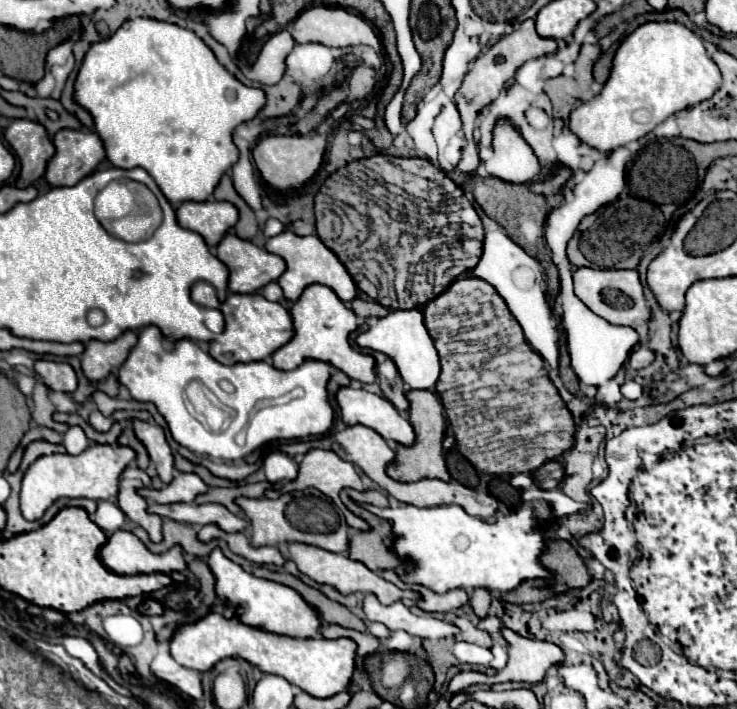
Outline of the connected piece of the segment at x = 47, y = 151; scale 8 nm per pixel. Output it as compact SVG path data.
M13 120L5 130L5 140L21 162L17 186L27 188L45 174L45 166L55 154L55 146L49 140L47 130L33 120Z

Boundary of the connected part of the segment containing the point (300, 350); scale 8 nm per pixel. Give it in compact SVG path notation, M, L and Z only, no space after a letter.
M311 284L305 288L301 298L291 308L291 318L295 324L295 336L291 342L281 346L271 356L271 364L279 370L293 370L303 360L321 360L327 362L341 372L345 372L351 380L373 384L377 380L375 376L375 360L369 354L361 354L351 348L349 334L357 330L357 316L353 310L345 308L345 304L337 298L337 294L321 284Z

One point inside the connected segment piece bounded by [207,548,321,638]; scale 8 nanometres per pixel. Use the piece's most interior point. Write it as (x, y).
(255, 601)

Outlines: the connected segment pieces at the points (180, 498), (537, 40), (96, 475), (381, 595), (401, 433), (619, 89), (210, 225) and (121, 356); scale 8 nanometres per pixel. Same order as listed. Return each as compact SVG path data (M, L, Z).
M177 472L171 484L163 486L161 490L145 488L141 494L151 498L159 504L175 504L175 502L193 502L195 496L207 492L207 484L193 472Z
M525 20L515 32L511 32L509 36L505 36L499 44L495 44L493 48L481 52L481 56L469 66L469 72L467 72L467 76L465 76L461 88L457 90L457 96L455 96L459 114L461 114L461 120L463 120L463 132L465 132L465 138L467 138L467 146L465 146L463 156L461 156L461 162L459 162L459 170L461 172L473 174L479 168L479 164L481 164L479 152L477 152L477 144L473 142L473 128L475 128L477 114L499 96L499 92L503 90L503 86L515 76L515 72L527 60L553 54L555 50L557 50L557 42L555 40L549 40L549 38L541 38L535 32L535 22L533 20Z
M93 444L77 456L71 454L49 454L35 460L23 478L21 488L21 512L27 520L39 520L45 510L59 498L91 498L111 500L119 492L119 476L133 462L135 452L127 446Z
M289 544L289 554L291 560L297 564L299 572L307 574L311 580L319 582L319 584L329 584L335 586L341 594L353 594L353 592L371 592L379 598L379 602L383 604L393 604L397 600L403 598L411 598L411 600L419 600L419 592L413 590L401 590L395 584L387 582L383 576L371 572L363 562L357 562L353 558L349 558L347 554L337 554L337 552L327 552L323 548L315 548L309 544Z
M347 386L337 392L337 404L347 426L361 424L373 428L385 440L395 440L403 446L411 446L415 442L409 420L403 418L397 408L383 396Z
M647 22L623 40L613 58L611 76L601 94L589 102L581 102L579 106L575 106L569 126L581 142L597 148L599 152L611 154L615 148L625 146L631 140L639 140L671 114L697 106L699 102L711 98L719 90L719 86L721 72L717 64L707 56L703 40L697 34L693 34L687 26L679 22Z
M205 200L205 202L183 202L177 208L177 222L203 236L211 250L217 248L219 240L235 226L239 218L237 208L231 202Z
M129 330L111 342L99 342L99 340L87 342L85 352L81 356L81 368L85 378L91 384L107 378L113 368L119 368L123 360L127 360L131 348L135 346L135 340L137 334Z

